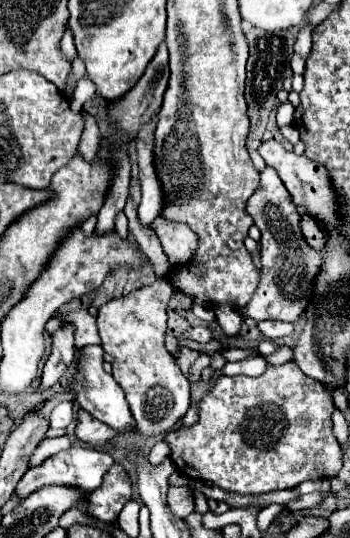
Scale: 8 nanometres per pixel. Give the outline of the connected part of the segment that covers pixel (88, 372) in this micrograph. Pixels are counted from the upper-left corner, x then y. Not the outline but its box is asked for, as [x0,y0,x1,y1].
[71,344,135,438]

